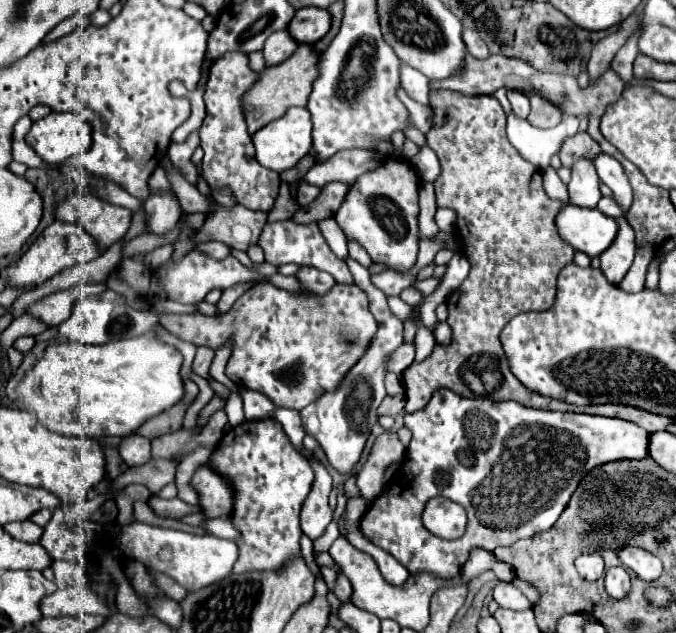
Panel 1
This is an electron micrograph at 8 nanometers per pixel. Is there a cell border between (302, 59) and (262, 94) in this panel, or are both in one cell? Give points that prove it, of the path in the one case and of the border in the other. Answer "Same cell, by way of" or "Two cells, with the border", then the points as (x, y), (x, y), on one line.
Same cell, by way of (281, 73)

